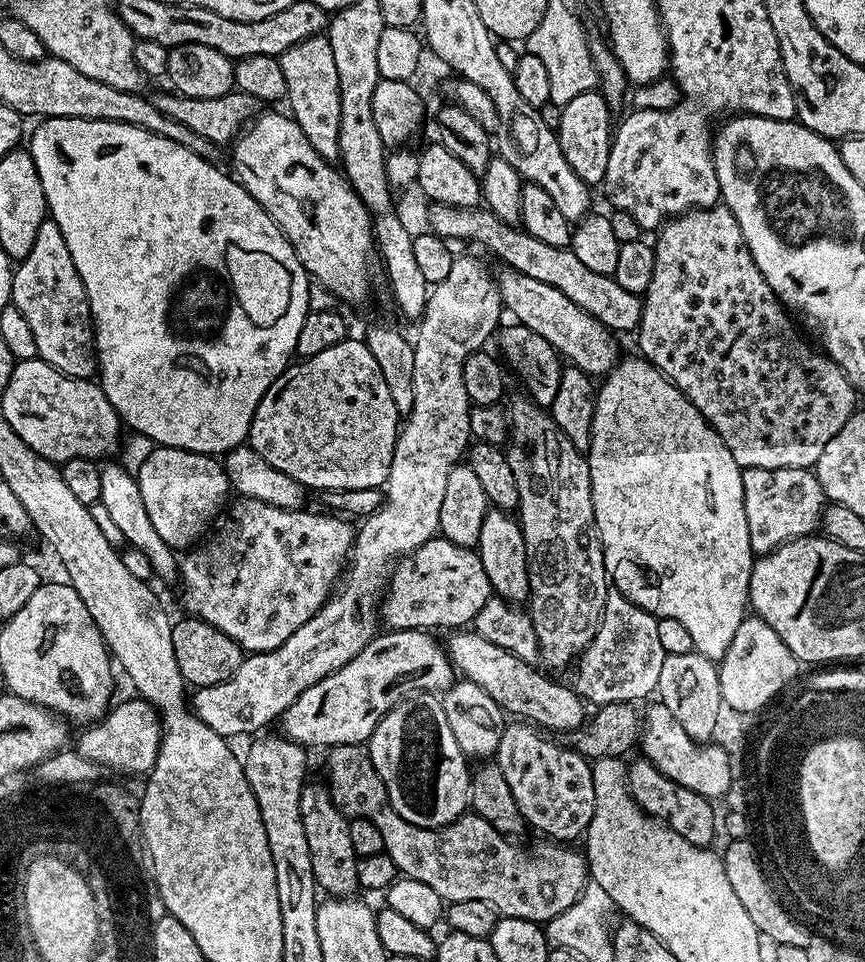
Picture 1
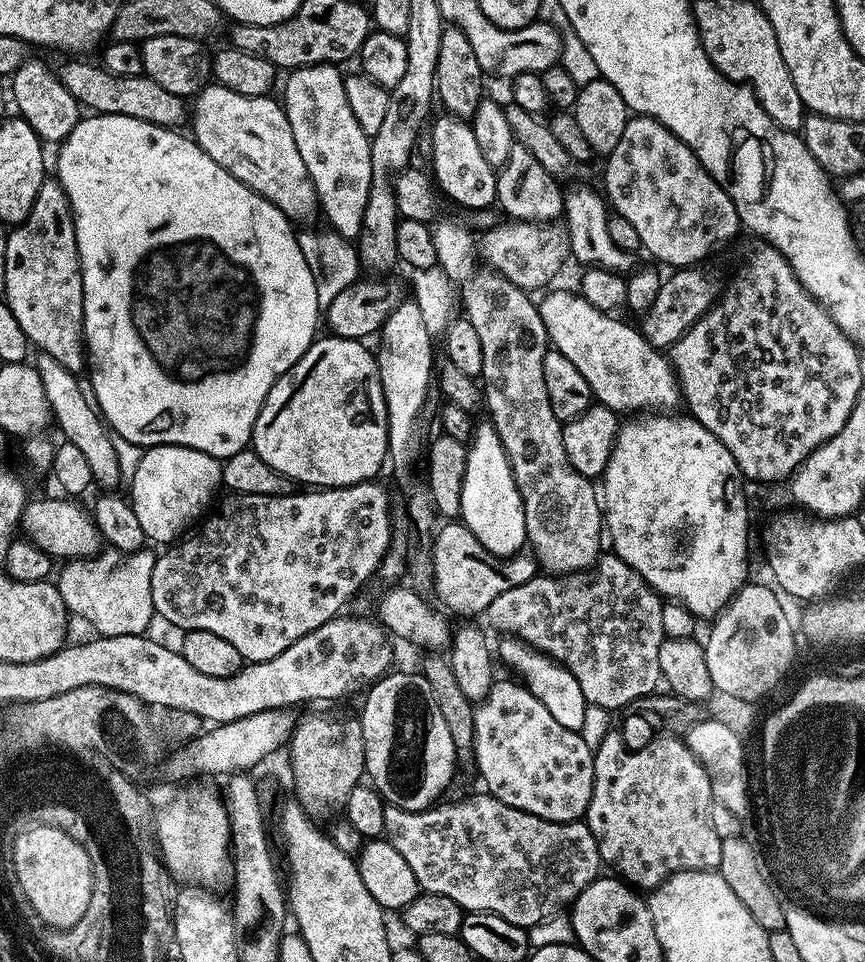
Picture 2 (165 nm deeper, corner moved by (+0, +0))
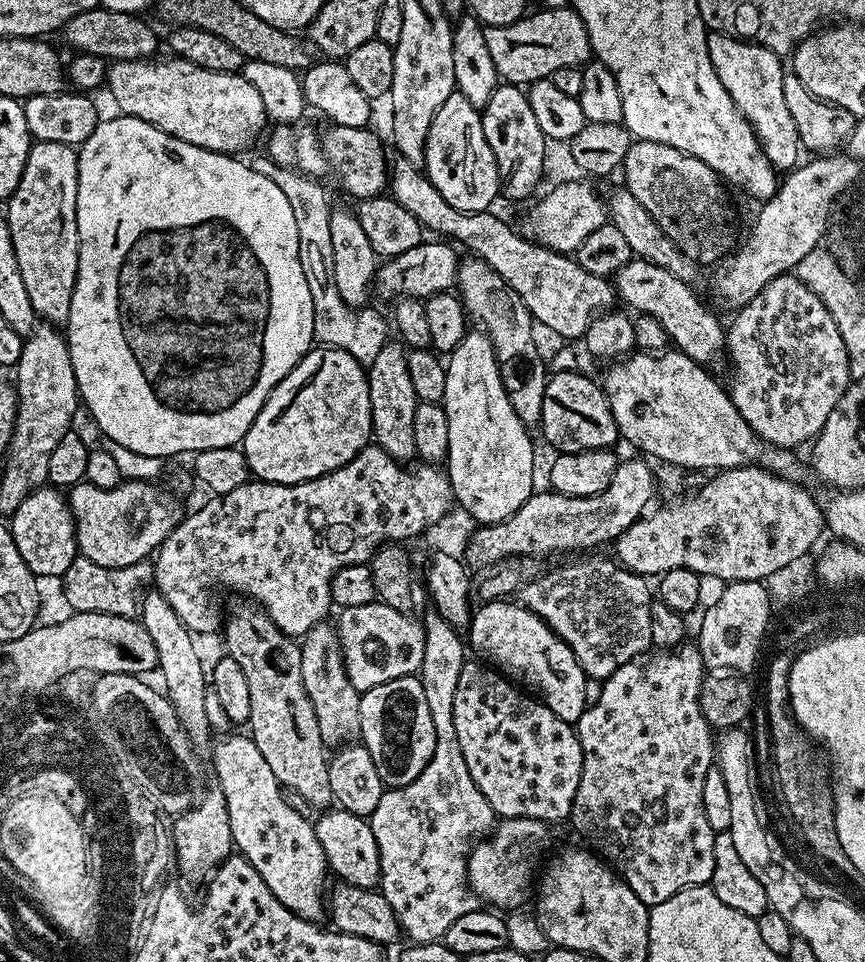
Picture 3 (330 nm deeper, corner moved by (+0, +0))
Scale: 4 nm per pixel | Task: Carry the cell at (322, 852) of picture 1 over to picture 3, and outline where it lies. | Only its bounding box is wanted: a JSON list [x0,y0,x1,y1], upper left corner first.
[300,622,362,746]

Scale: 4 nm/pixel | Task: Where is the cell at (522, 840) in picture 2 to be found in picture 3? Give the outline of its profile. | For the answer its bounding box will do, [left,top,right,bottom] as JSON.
[468,818,552,910]

